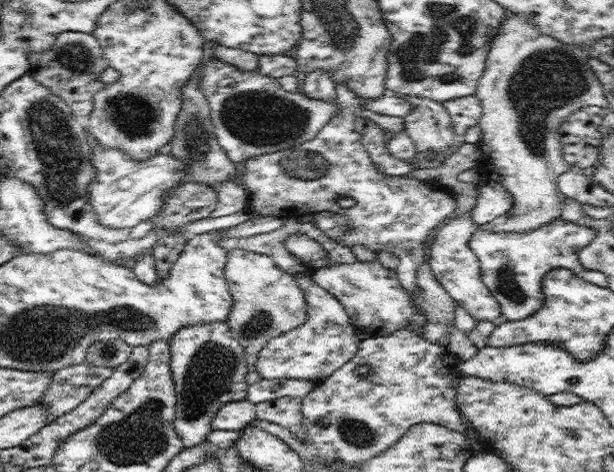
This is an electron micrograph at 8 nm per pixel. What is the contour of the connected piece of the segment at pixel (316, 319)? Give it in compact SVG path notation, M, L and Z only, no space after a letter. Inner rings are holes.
M307 266L299 268L295 277L297 286L301 288L302 294L305 296L307 304L307 319L303 325L292 329L291 331L282 333L279 337L270 339L266 346L258 353L256 368L261 374L262 379L265 378L289 378L289 379L310 379L313 383L321 384L334 371L337 371L342 365L345 365L359 349L362 340L357 337L358 327L352 324L349 314L346 312L345 306L332 293L326 291L319 285L315 285L311 281L313 267Z

